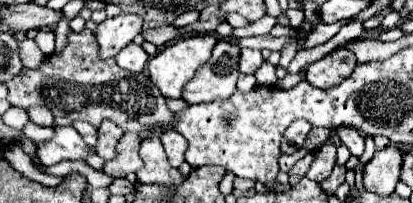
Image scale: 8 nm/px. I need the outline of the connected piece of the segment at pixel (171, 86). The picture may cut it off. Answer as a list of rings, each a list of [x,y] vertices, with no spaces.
[[[202,34],[178,40],[148,60],[148,78],[164,98],[180,98],[182,88],[210,58],[216,36]]]

